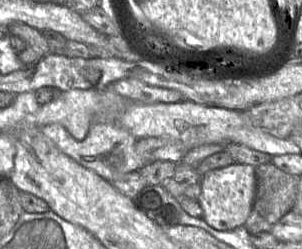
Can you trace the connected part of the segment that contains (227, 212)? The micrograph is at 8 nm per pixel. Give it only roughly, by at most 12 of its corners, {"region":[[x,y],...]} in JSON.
{"region":[[255,167],[205,173],[197,201],[220,231],[244,226],[256,196]]}

